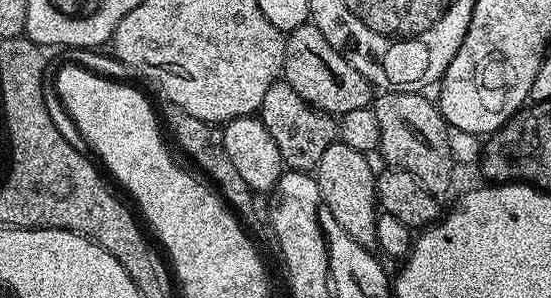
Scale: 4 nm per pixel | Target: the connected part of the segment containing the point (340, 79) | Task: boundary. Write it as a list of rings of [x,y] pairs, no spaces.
[[[312,23],[303,24],[287,34],[283,80],[301,99],[324,113],[334,115],[370,108],[375,97],[374,86],[370,85],[369,80],[359,75],[359,71],[355,71],[355,67],[351,67],[351,63],[347,63],[347,59],[339,55],[339,51],[335,51],[335,47],[331,47],[331,43],[323,39],[323,31],[319,31],[319,27]]]

